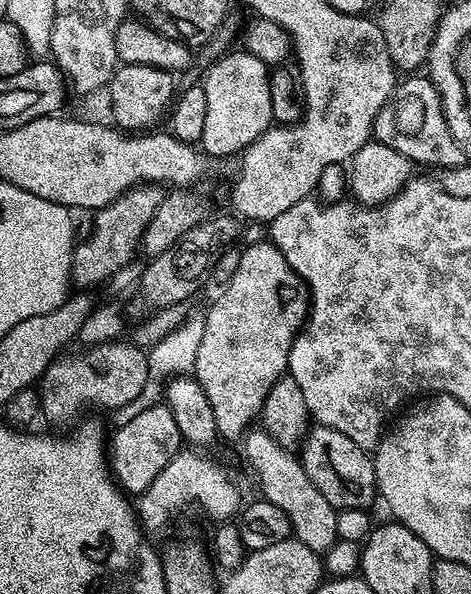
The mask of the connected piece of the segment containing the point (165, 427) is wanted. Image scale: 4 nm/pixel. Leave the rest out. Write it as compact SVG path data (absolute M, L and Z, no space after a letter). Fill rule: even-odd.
M163 402L151 404L142 410L142 414L130 418L130 422L111 433L106 455L112 479L125 493L142 493L148 489L150 482L154 482L154 478L158 478L162 466L166 466L166 462L170 462L170 458L174 458L181 448L178 422L174 422L174 414L170 414L168 405Z

